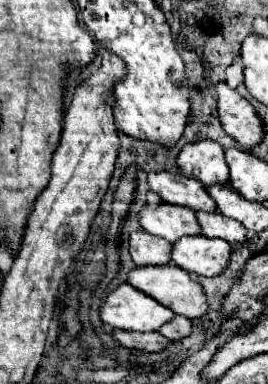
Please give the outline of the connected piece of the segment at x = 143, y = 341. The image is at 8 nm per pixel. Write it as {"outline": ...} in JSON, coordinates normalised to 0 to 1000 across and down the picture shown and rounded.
{"outline":[[[425,859],[418,880],[425,880],[425,891],[440,891],[440,896],[455,896],[470,906],[507,906],[507,911],[530,911],[530,917],[597,917],[634,891],[597,865],[463,865],[463,859]]]}

